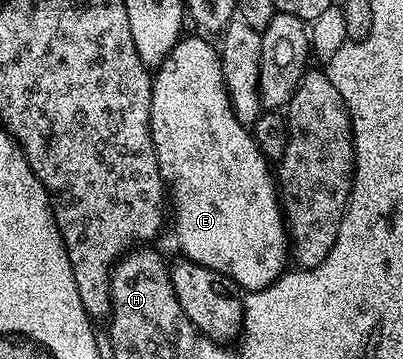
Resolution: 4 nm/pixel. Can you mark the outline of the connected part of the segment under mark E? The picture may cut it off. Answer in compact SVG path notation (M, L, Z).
M184 35L169 50L159 66L154 69L151 81L151 141L155 147L155 156L159 160L159 172L163 176L163 183L169 189L170 203L171 200L175 203L175 236L179 239L180 250L183 251L180 253L186 259L218 272L224 278L230 278L240 289L247 292L256 292L262 288L268 288L278 276L283 275L289 264L289 241L287 238L287 225L283 218L281 197L276 177L273 175L272 165L261 154L254 135L248 131L244 124L237 122L231 99L227 93L227 84L223 80L218 47L212 41L210 44L209 41L202 40L202 38L207 39L202 35L199 36Z

